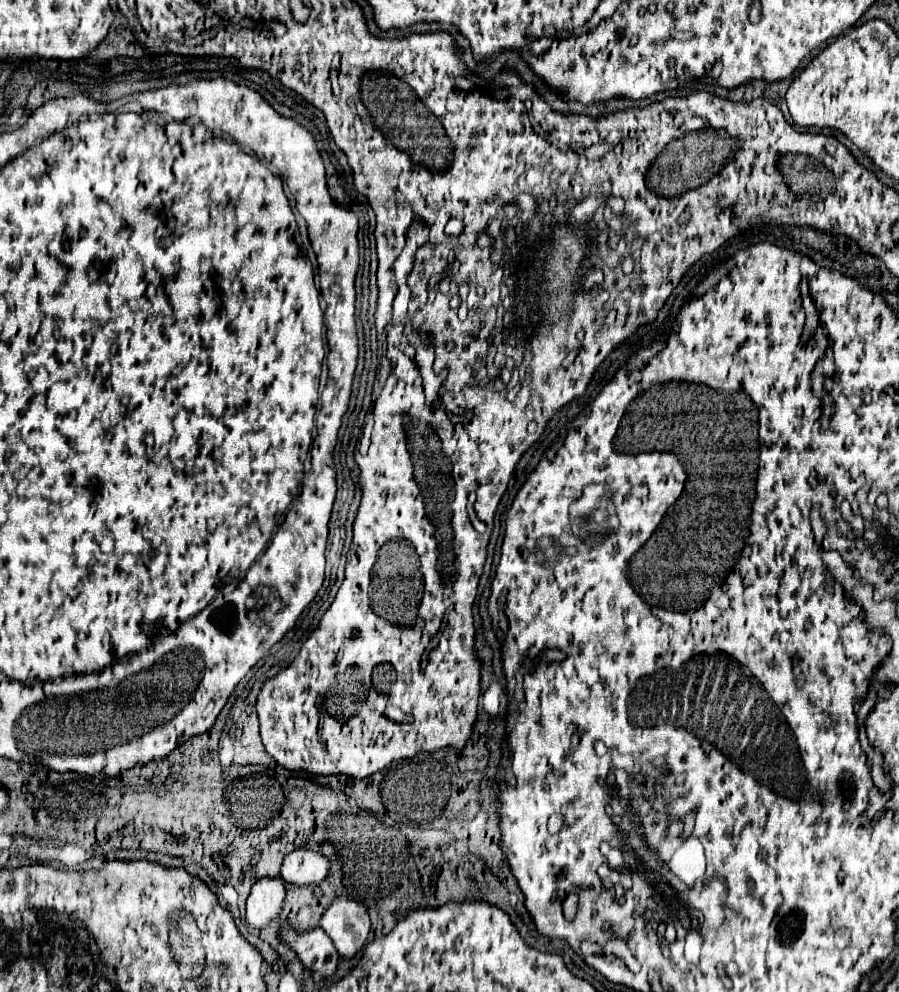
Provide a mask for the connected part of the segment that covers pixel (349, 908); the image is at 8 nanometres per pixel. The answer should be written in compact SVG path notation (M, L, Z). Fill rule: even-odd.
M337 899L321 917L321 927L335 943L339 955L353 957L369 941L371 921L367 909L351 899Z

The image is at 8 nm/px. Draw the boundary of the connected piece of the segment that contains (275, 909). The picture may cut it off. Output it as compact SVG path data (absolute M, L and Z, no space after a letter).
M259 879L247 899L247 923L253 927L265 927L279 919L283 909L285 887L281 879Z

